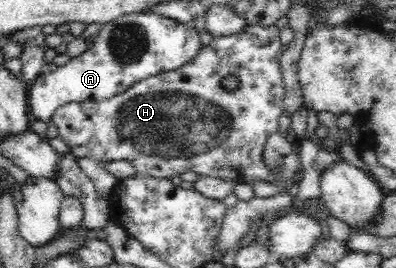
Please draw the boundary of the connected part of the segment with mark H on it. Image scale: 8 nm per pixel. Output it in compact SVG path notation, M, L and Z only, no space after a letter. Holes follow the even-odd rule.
M253 25L245 26L237 34L231 34L231 36L213 37L209 45L202 46L195 55L195 58L191 62L186 62L179 70L165 72L165 74L159 74L158 76L135 83L129 87L129 90L123 91L121 94L115 95L110 99L82 103L65 103L52 116L53 124L58 129L57 138L61 138L68 147L69 153L76 159L93 158L99 162L125 160L133 164L135 173L151 175L151 177L156 179L171 179L185 172L196 172L197 174L202 174L202 176L215 177L225 181L235 181L236 183L251 184L253 178L255 180L267 180L267 178L271 178L271 173L269 173L269 169L265 167L263 162L264 144L266 143L266 138L269 138L271 133L276 132L277 122L279 122L280 116L285 111L283 103L283 100L285 100L285 84L283 83L284 78L279 62L279 58L283 54L283 43L281 43L281 38L279 37L279 29L276 25L268 27ZM228 75L233 75L241 81L240 87L236 91L227 91L227 89L219 85L222 79Z

